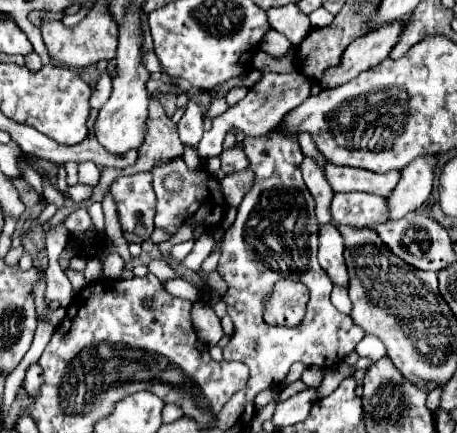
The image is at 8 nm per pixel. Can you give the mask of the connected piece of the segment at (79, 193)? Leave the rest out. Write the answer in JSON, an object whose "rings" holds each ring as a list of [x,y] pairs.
{"rings":[[[75,184],[75,186],[67,186],[65,194],[69,200],[73,202],[83,202],[83,200],[89,200],[91,194],[93,194],[95,186],[87,186],[87,184]]]}

